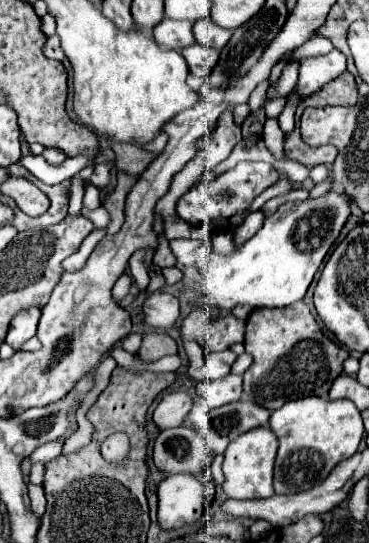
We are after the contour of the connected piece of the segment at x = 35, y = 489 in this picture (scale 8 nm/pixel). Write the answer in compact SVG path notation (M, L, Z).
M29 484L29 498L31 498L31 510L37 516L43 516L43 512L45 512L45 492L43 492L43 486Z

